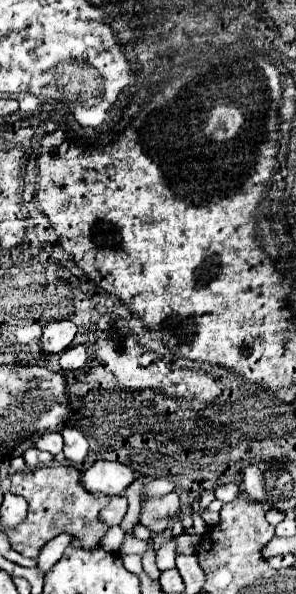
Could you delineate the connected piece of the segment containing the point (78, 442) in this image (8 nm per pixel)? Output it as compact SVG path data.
M65 427L61 431L61 435L65 439L65 447L63 447L65 459L69 459L71 463L83 463L83 459L87 457L87 451L89 451L89 443L83 437L83 433L77 431L75 427Z

